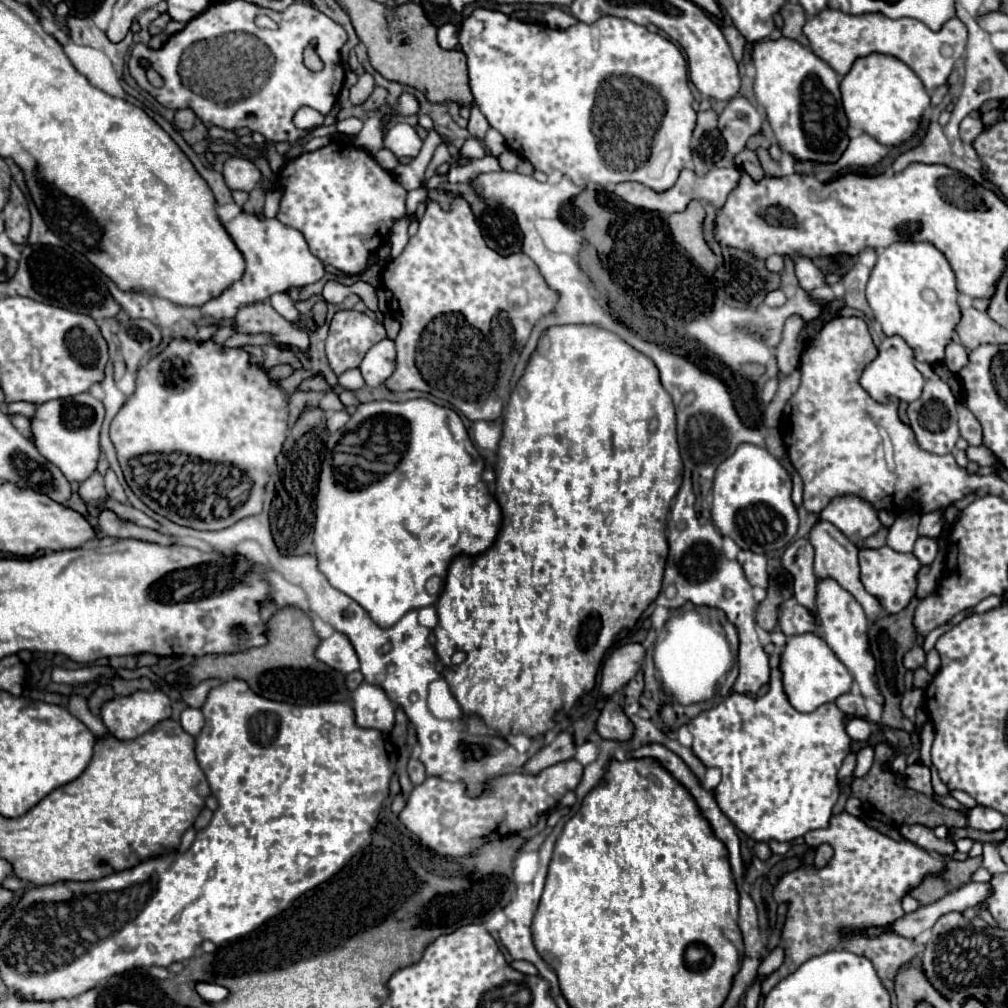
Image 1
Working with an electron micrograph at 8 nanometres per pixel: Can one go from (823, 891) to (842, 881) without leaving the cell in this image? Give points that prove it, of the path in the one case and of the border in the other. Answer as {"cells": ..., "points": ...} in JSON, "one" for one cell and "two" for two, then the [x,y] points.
{"cells":"one","points":[[838,891]]}

